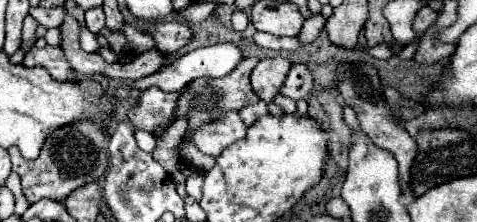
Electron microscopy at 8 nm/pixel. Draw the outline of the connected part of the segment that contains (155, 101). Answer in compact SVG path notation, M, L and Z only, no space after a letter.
M148 87L138 97L138 105L128 111L128 119L134 127L154 131L160 125L170 125L174 121L172 113L176 109L179 92L160 91L158 87Z

